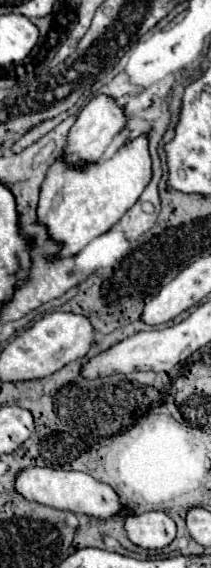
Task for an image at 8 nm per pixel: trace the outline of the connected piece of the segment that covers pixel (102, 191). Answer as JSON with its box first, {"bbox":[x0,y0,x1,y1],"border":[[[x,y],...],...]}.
{"bbox":[38,134,152,256],"border":[[[148,134],[132,138],[118,152],[102,162],[90,162],[82,170],[66,166],[58,158],[42,184],[40,202],[38,202],[38,220],[48,226],[48,232],[54,240],[62,242],[62,256],[80,252],[90,240],[110,230],[132,206],[138,202],[142,190],[152,180],[152,158],[148,152]]]}

